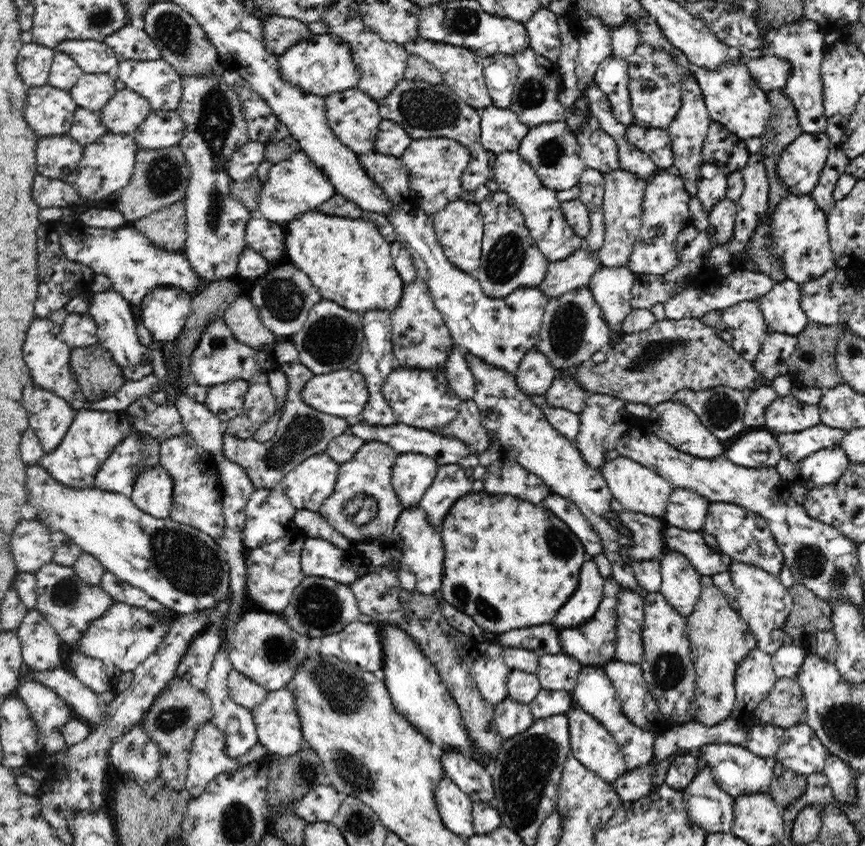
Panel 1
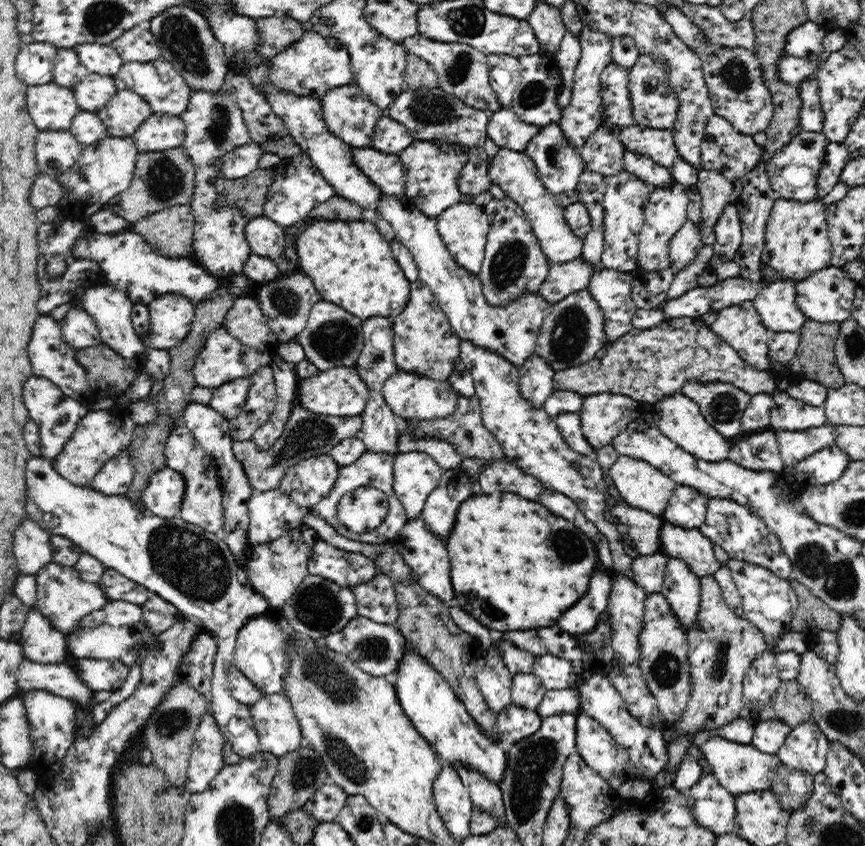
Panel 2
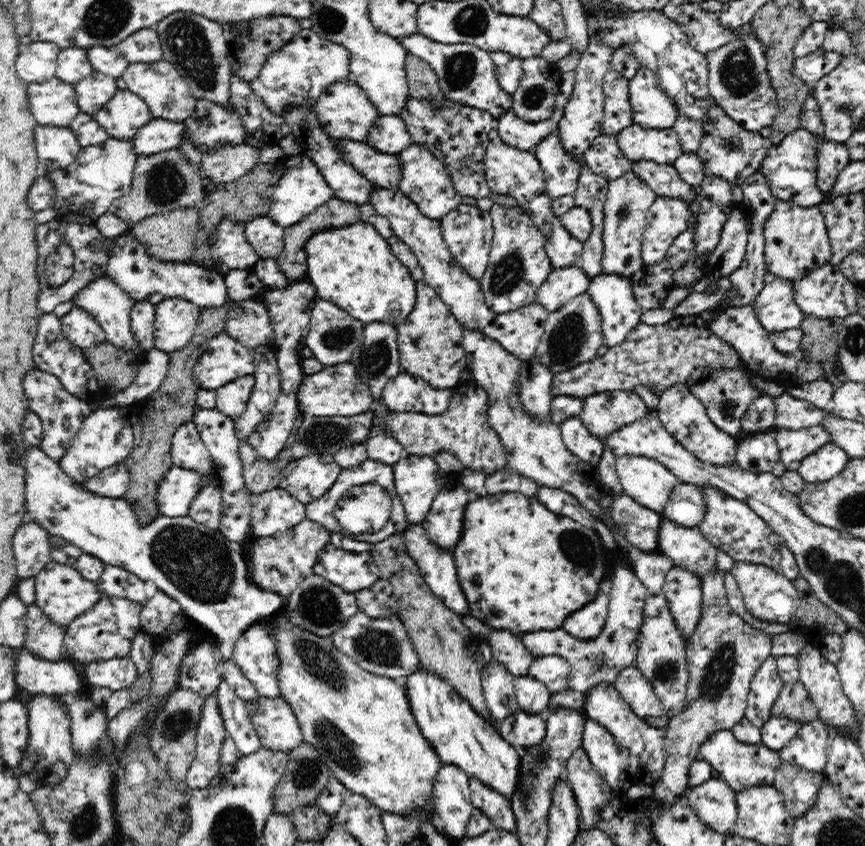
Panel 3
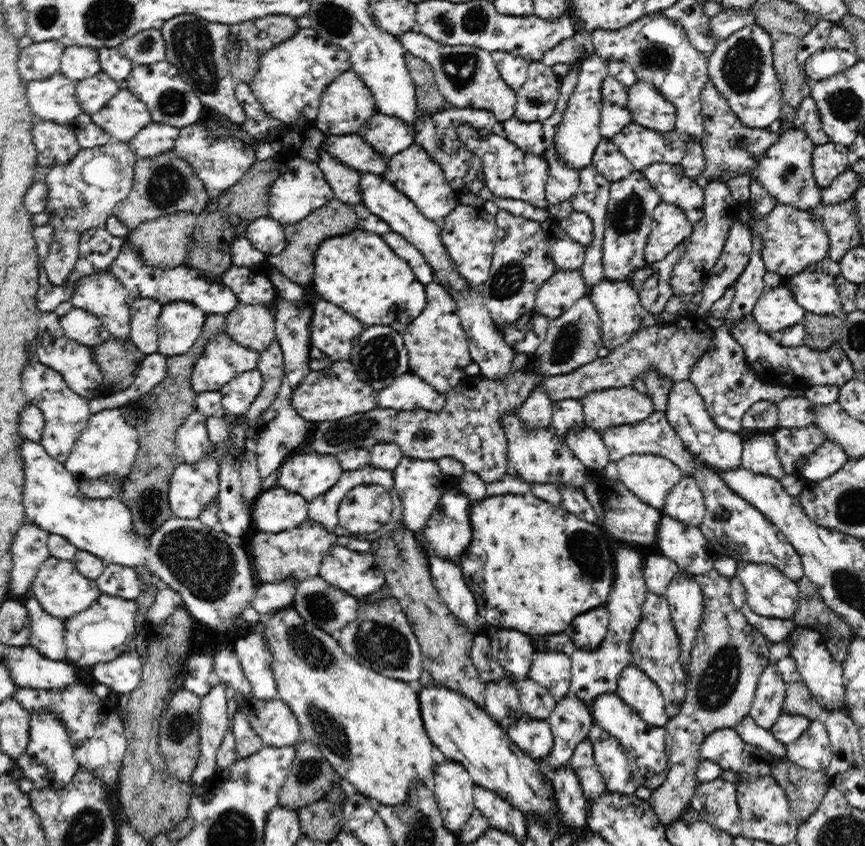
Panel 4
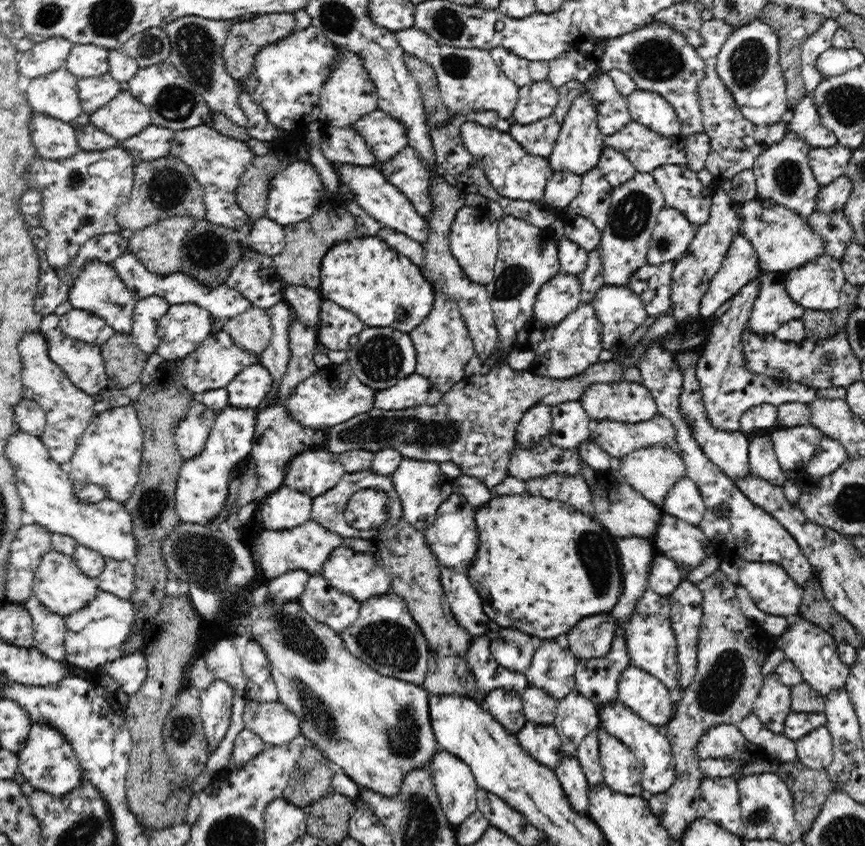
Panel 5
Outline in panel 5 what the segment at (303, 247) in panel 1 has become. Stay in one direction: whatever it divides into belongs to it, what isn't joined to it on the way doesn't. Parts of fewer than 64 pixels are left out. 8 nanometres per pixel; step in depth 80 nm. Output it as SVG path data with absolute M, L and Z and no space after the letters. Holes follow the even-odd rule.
M357 234L336 242L326 250L320 264L321 296L353 312L366 327L388 327L408 333L432 310L434 289L427 275L377 236Z

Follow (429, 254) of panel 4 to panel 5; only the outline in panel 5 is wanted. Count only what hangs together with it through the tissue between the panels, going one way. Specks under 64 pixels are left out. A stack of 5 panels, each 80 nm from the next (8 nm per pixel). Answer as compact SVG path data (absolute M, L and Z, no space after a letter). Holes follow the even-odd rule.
M352 164L338 165L339 178L351 190L354 200L384 227L397 230L424 246L430 236L429 222L420 216L412 201L400 192L376 167L360 167Z

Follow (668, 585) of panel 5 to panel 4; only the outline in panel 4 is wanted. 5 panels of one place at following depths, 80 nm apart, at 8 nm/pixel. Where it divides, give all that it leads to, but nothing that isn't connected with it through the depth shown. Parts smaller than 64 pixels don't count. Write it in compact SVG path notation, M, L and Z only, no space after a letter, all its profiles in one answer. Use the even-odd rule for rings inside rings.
M649 551L642 565L642 577L646 581L648 592L657 595L664 595L668 582L679 571L678 565L655 551Z

